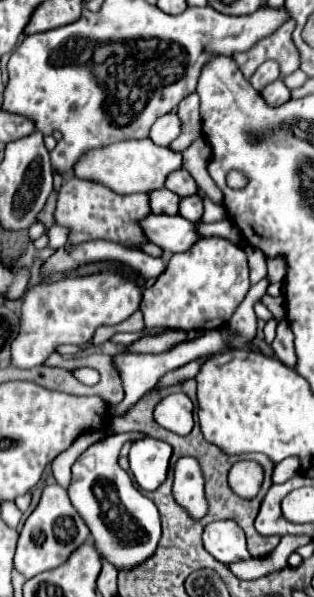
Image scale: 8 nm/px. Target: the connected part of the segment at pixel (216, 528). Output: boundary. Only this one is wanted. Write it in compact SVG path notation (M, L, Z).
M235 521L209 523L203 533L203 543L205 549L225 565L245 561L251 557L247 551L245 533Z

